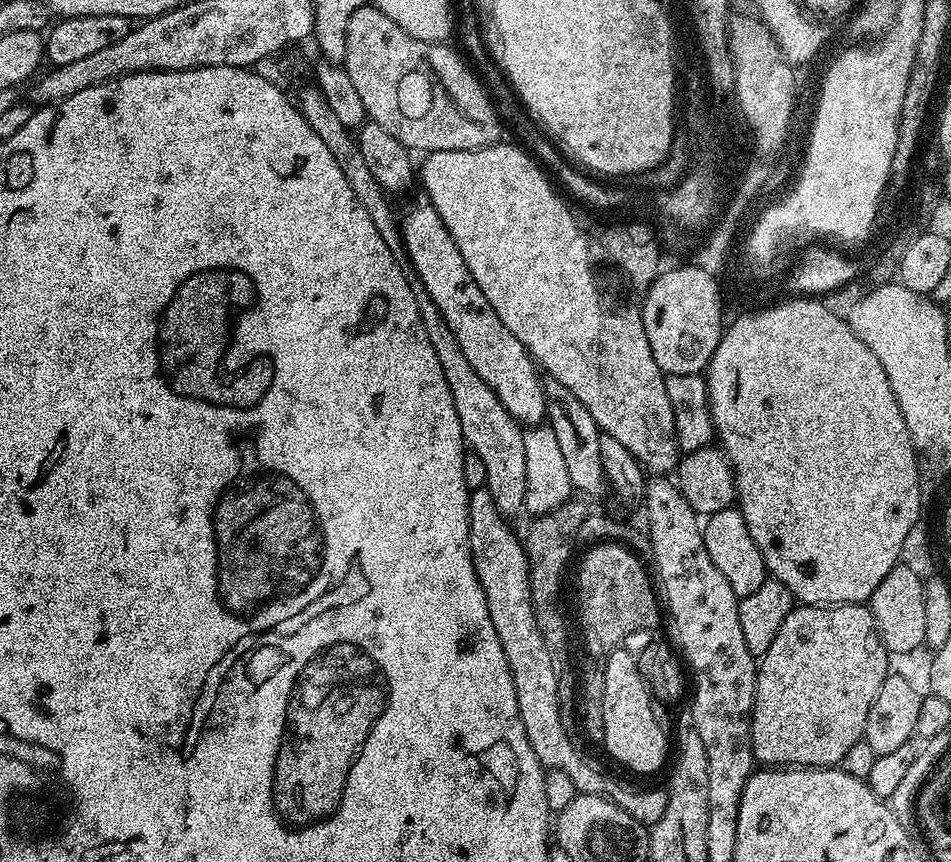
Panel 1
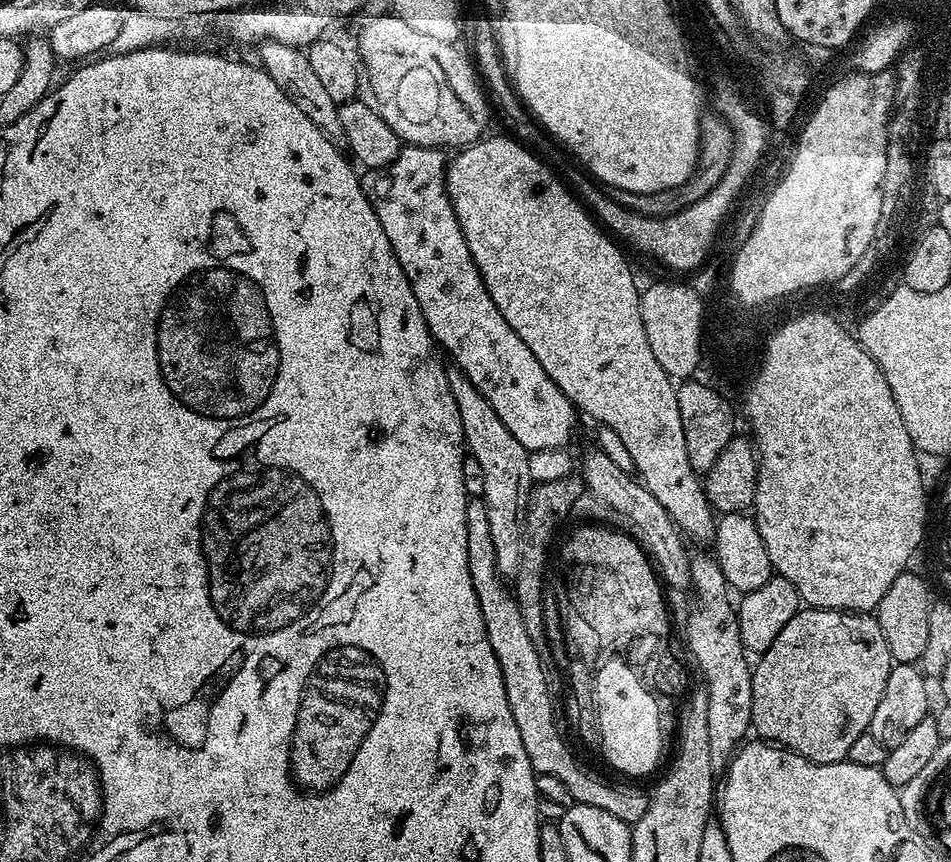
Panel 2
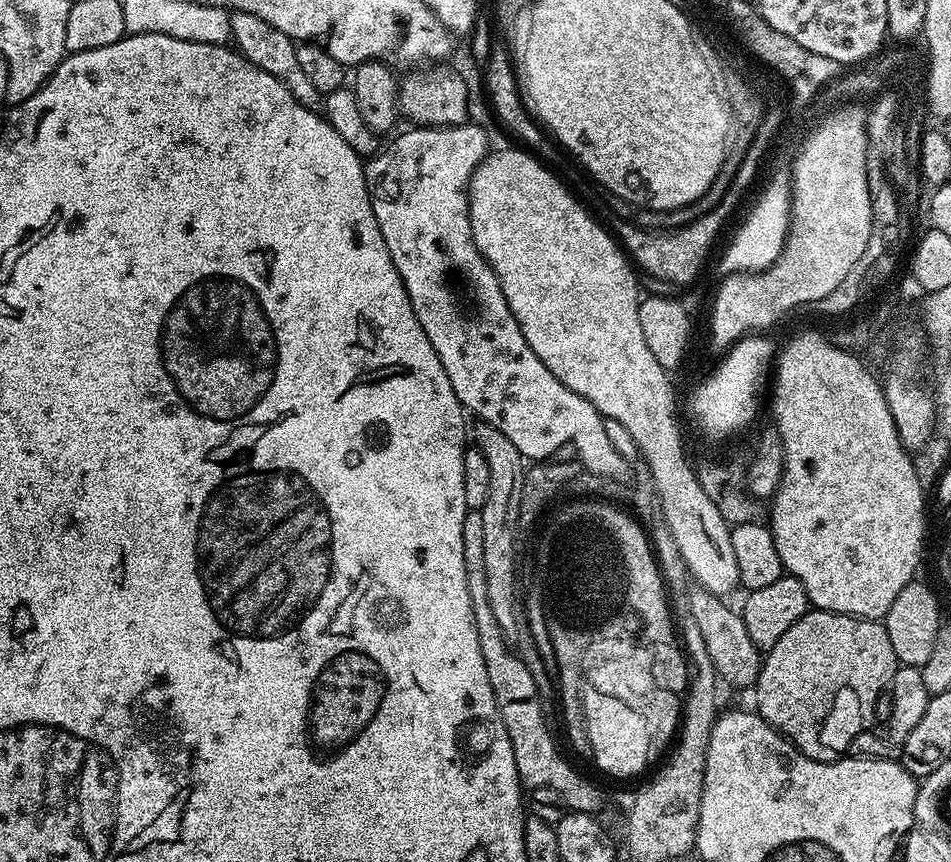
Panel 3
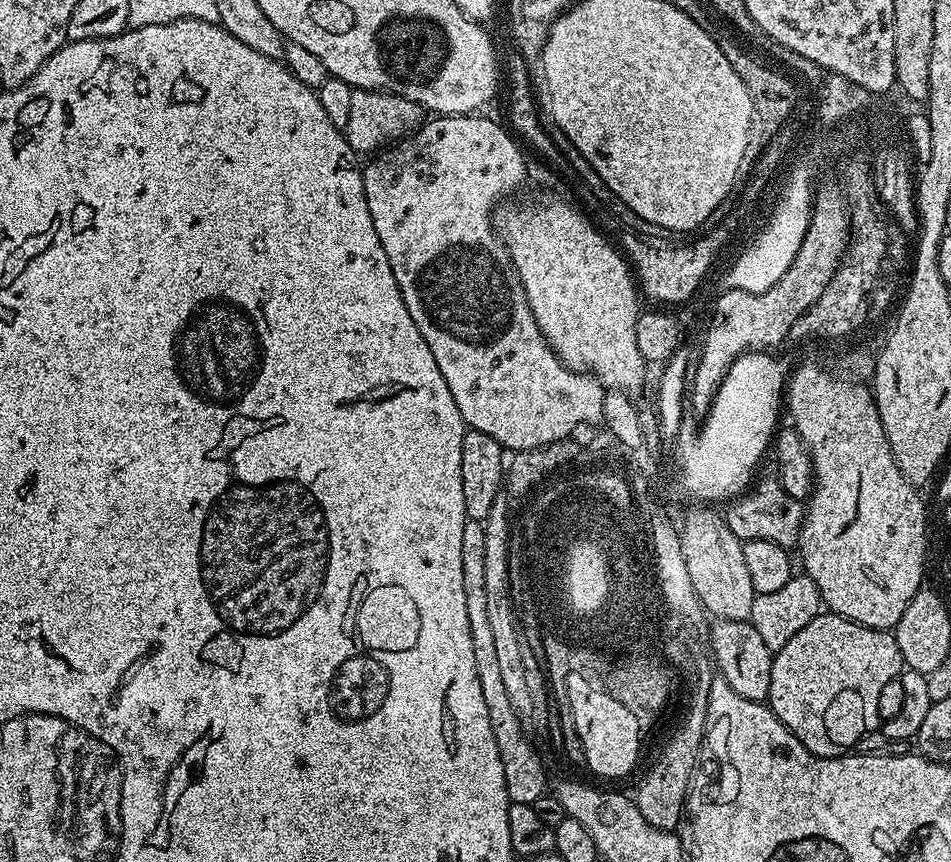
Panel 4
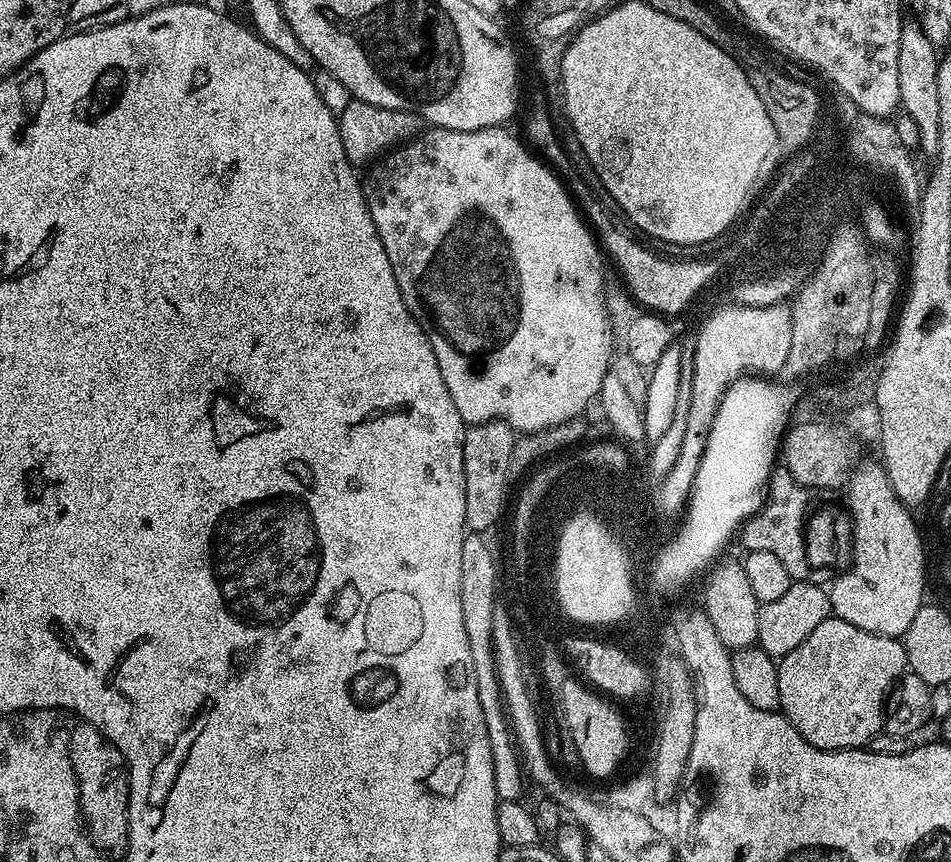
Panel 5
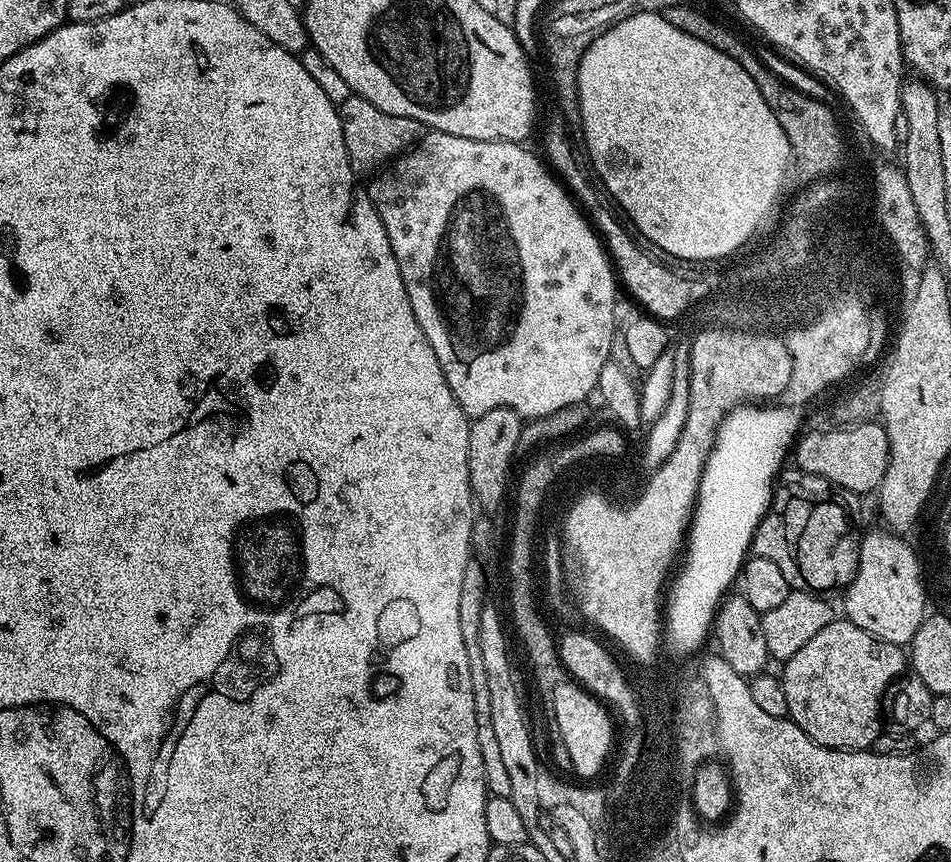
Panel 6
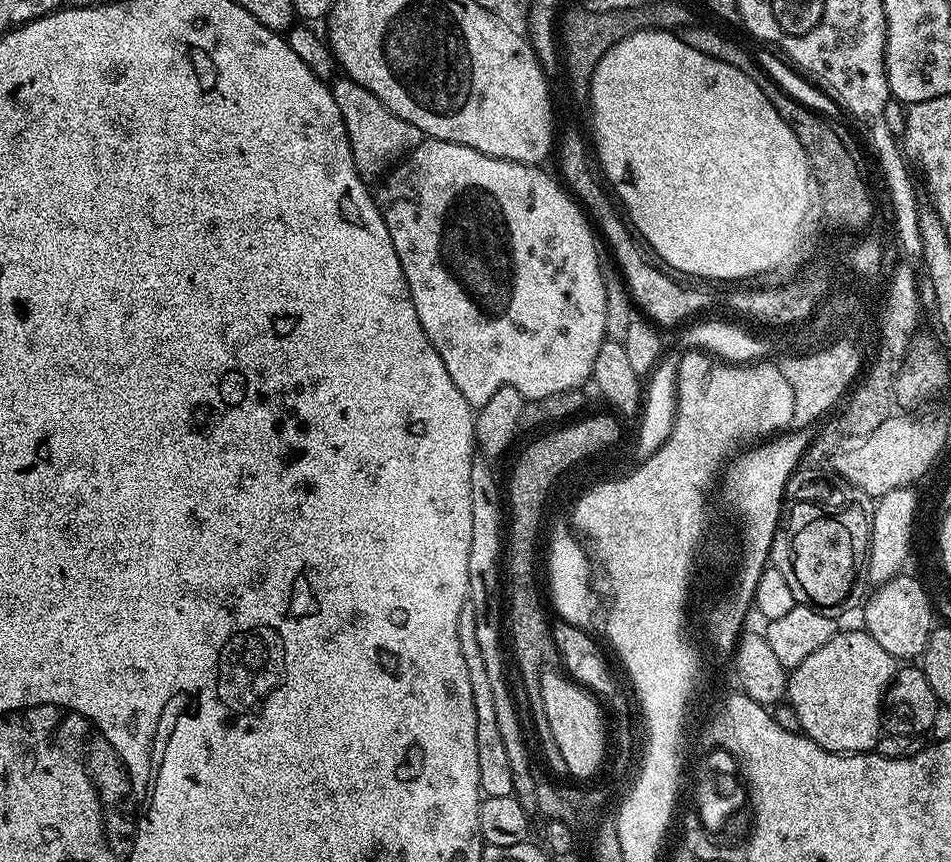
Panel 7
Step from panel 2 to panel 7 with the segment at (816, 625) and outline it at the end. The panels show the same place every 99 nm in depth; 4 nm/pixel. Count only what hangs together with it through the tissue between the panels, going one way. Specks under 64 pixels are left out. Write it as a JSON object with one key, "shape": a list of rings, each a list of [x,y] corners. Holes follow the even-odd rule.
{"shape":[[[837,631],[826,646],[814,650],[806,662],[788,672],[787,703],[791,704],[801,723],[801,733],[809,736],[814,743],[822,746],[827,752],[845,754],[868,754],[875,749],[882,735],[882,705],[888,685],[896,674],[898,661],[896,657],[886,654],[878,642],[866,631]]]}

